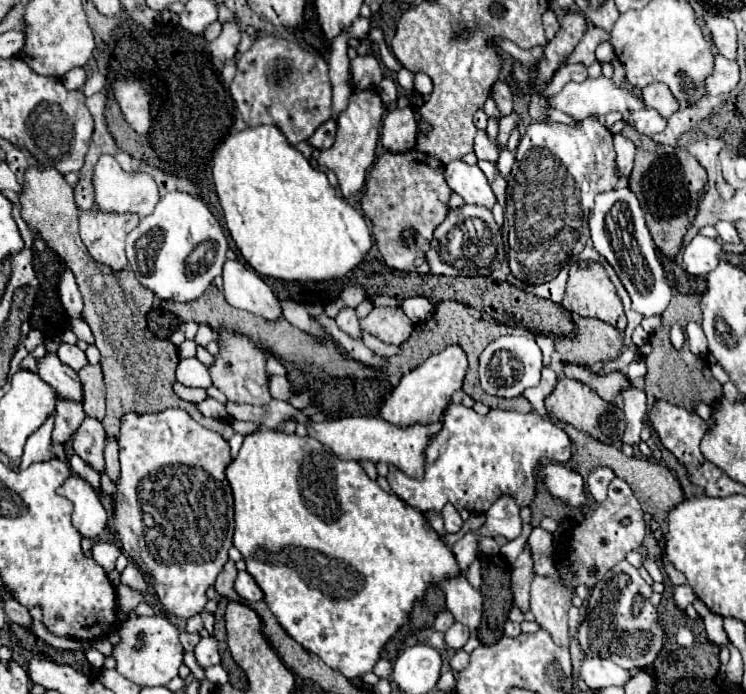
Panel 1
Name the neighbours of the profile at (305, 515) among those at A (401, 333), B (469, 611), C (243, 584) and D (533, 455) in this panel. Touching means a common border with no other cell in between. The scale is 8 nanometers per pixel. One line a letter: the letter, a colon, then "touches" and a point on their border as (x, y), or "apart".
A: apart
B: touches (451, 577)
C: touches (256, 583)
D: touches (408, 504)

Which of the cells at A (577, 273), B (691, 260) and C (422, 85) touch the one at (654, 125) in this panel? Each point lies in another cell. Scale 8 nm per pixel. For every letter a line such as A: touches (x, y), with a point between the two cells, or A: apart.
A: apart
B: apart
C: apart

